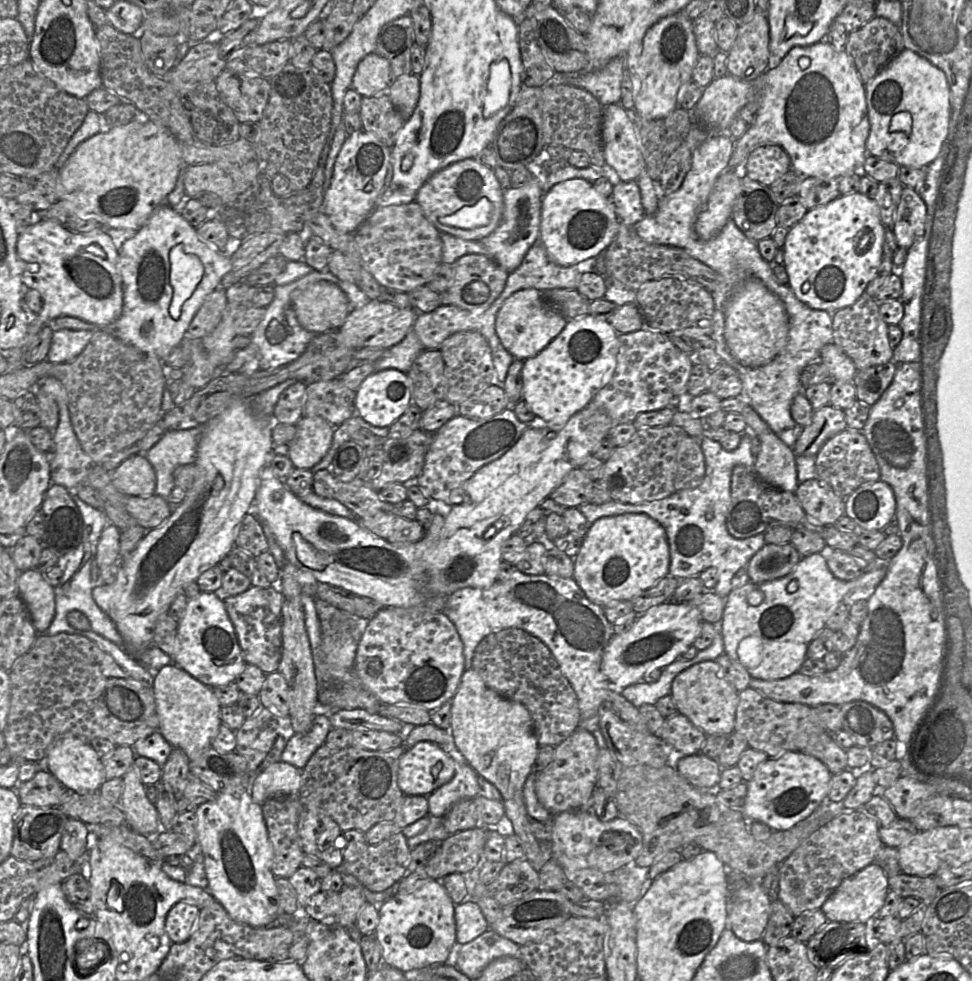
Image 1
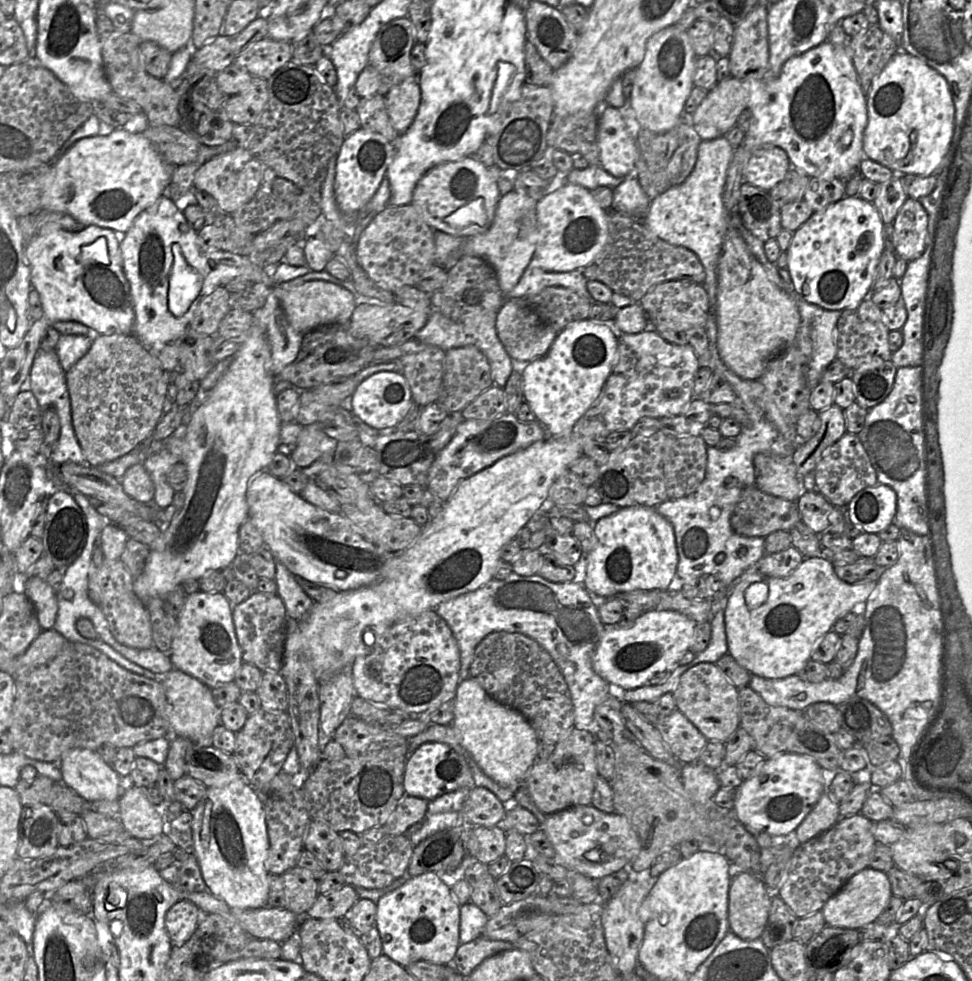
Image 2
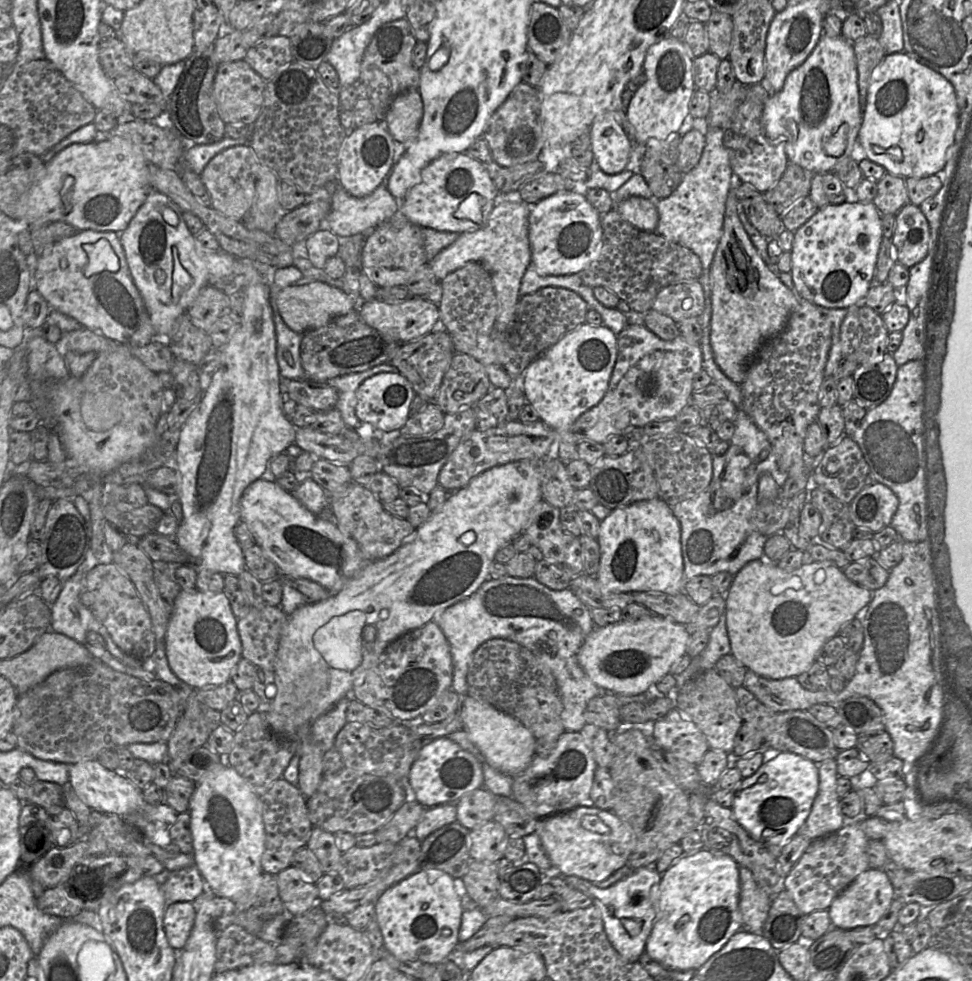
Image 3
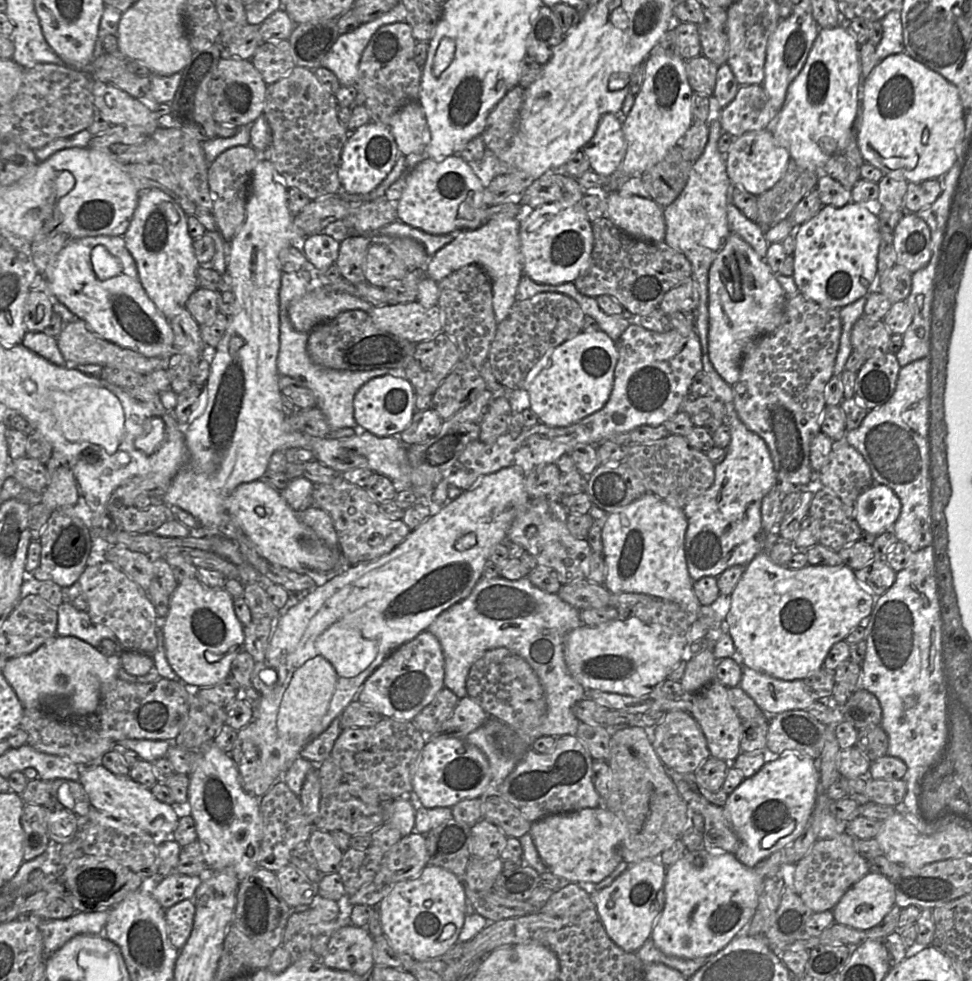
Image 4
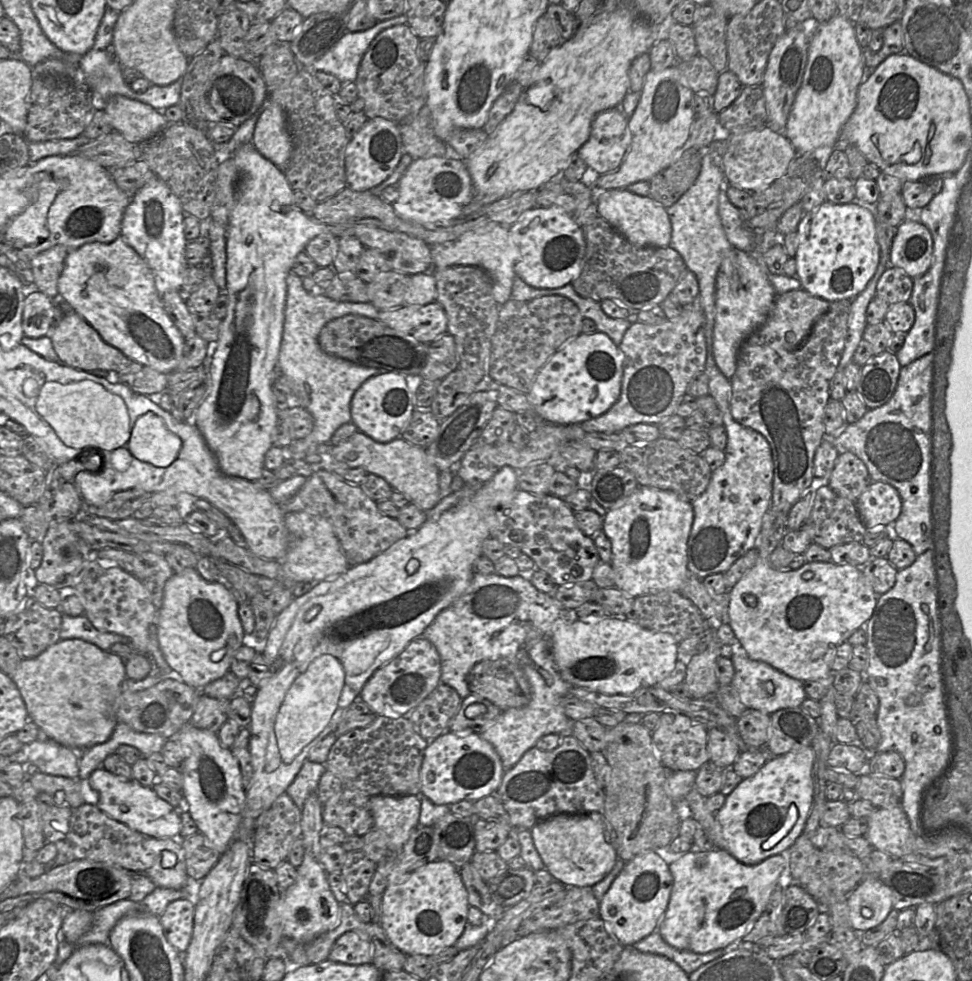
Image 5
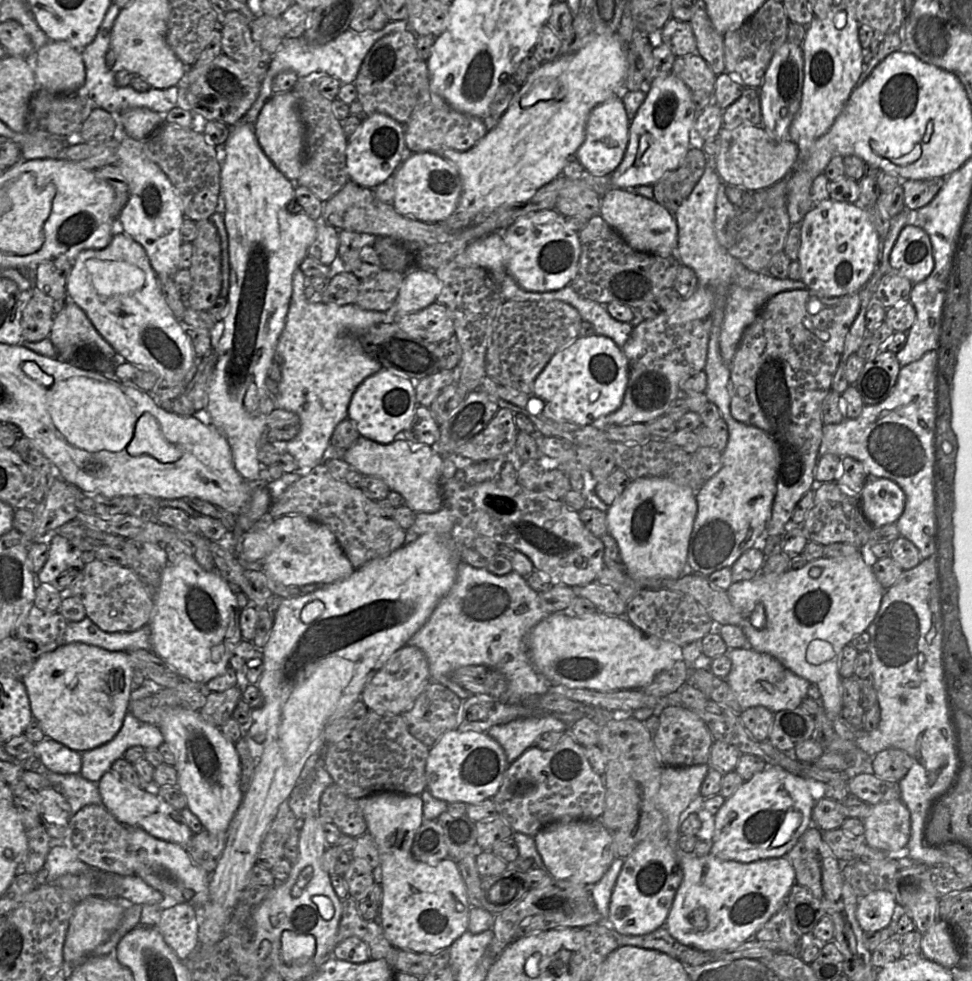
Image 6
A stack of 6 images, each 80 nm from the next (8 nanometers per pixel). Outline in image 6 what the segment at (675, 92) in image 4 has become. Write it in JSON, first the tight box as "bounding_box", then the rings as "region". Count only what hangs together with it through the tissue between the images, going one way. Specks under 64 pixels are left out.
{"bounding_box":[609,73,697,188],"region":[[[672,73],[647,85],[646,98],[630,121],[629,141],[624,157],[609,175],[614,188],[652,186],[667,171],[676,169],[691,148],[690,130],[694,126],[697,114],[691,100],[692,91]]]}

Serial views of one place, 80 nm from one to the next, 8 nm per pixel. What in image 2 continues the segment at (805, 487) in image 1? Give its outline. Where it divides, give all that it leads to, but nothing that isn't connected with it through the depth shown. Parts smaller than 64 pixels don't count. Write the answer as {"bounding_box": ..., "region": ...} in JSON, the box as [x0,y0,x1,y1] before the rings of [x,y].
{"bounding_box":[797,490,835,534],"region":[[[817,490],[806,491],[797,500],[801,522],[816,534],[824,531],[830,524],[829,515],[835,507]]]}

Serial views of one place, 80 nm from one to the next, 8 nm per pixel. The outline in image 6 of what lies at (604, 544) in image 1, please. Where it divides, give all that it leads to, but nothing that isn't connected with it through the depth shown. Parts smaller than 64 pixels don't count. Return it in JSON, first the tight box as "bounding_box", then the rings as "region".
{"bounding_box":[607,477,697,603],"region":[[[645,477],[631,481],[607,511],[607,528],[617,542],[627,575],[618,594],[628,603],[642,590],[659,590],[664,579],[678,579],[692,572],[687,563],[690,537],[697,515],[696,495],[688,486],[663,477]]]}

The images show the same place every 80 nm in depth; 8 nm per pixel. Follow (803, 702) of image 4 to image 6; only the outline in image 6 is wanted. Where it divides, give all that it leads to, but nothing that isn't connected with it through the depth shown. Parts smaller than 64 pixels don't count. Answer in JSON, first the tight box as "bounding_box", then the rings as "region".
{"bounding_box":[725,649,810,713],"region":[[[729,649],[726,654],[731,660],[731,670],[725,680],[736,695],[743,710],[764,706],[773,713],[797,708],[805,697],[810,682],[790,671],[779,660],[767,653],[749,649]]]}

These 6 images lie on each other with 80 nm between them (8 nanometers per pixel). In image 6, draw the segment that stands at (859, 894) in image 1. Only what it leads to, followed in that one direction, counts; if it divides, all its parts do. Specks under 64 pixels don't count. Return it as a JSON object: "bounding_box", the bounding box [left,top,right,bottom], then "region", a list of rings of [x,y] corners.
{"bounding_box":[856,890,895,932],"region":[[[885,890],[874,891],[859,898],[856,917],[864,932],[876,932],[886,928],[895,914],[894,896]]]}

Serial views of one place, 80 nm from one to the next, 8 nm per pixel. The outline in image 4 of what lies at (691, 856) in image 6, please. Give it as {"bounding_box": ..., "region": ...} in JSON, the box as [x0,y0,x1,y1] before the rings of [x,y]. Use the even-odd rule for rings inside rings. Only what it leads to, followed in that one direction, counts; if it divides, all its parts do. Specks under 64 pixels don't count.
{"bounding_box":[650,849,783,959],"region":[[[705,849],[686,851],[673,865],[666,868],[664,905],[653,926],[650,939],[667,956],[695,959],[717,954],[750,922],[755,914],[764,880],[778,873],[783,863],[783,850],[774,852],[754,867],[745,866],[734,854],[728,852],[710,853]],[[696,856],[704,859],[703,867],[694,866]]]}

